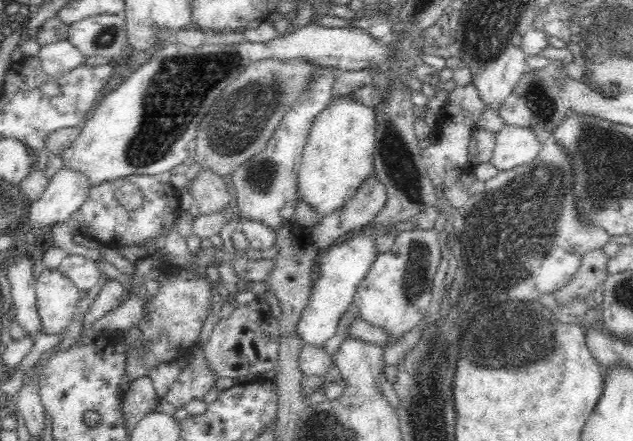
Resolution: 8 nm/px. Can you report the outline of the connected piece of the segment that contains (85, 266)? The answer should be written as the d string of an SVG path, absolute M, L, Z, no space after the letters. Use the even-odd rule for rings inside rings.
M66 255L59 266L60 274L70 279L82 292L88 293L101 277L93 260L83 255Z

